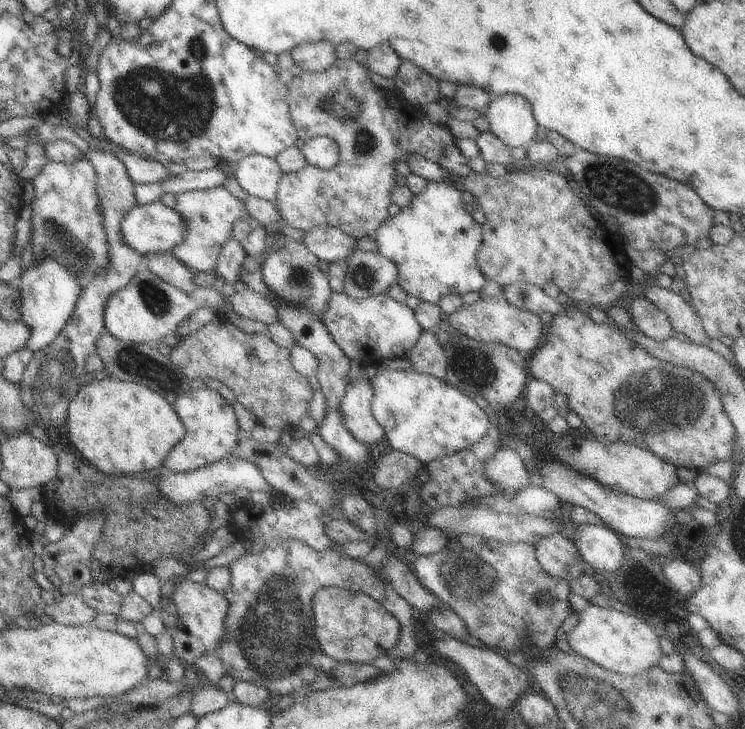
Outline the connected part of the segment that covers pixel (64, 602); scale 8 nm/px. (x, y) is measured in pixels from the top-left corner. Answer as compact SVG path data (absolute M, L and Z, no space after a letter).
M77 593L61 595L56 602L41 607L52 620L66 625L90 625L97 615L97 612Z

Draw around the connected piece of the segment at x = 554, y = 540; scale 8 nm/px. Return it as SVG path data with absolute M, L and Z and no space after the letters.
M554 533L541 538L536 544L536 558L546 570L546 574L554 578L570 581L572 566L581 562L579 550L565 534Z

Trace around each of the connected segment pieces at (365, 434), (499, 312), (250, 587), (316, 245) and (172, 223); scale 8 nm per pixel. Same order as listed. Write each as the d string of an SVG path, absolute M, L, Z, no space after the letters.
M365 377L348 382L344 398L340 402L340 414L344 426L362 444L386 445L386 433L371 412L374 390Z
M500 296L483 297L470 305L462 305L449 318L449 323L464 336L487 343L504 343L525 357L531 356L544 342L545 327L533 312L518 310Z
M294 539L267 541L260 554L252 550L247 551L230 564L229 569L231 583L226 588L226 592L223 592L229 602L226 620L224 620L226 634L220 642L220 647L198 656L192 664L196 671L206 676L212 687L218 687L223 676L230 676L235 682L252 682L252 684L264 686L280 698L284 694L294 694L297 688L310 687L321 672L320 658L323 654L315 636L312 614L316 592L322 587L339 586L350 592L371 596L379 603L387 599L388 586L372 567L335 548L317 551L306 543Z
M319 226L304 232L302 243L318 260L329 263L348 260L358 250L357 239L332 226Z
M156 200L144 205L135 204L134 208L122 218L120 232L122 232L122 240L141 256L150 253L166 253L171 252L186 240L188 222L184 222L184 218L178 210L164 205L160 200Z

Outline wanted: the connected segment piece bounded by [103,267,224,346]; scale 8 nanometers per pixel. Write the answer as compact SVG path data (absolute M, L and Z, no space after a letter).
M140 267L138 274L122 290L117 290L116 294L108 298L103 310L103 319L105 329L114 338L131 344L149 343L156 346L163 336L176 336L178 326L191 322L192 314L196 310L204 307L218 310L222 306L224 294L221 290L197 287L192 294L186 294L176 286L164 282L156 274L152 274L150 270Z

